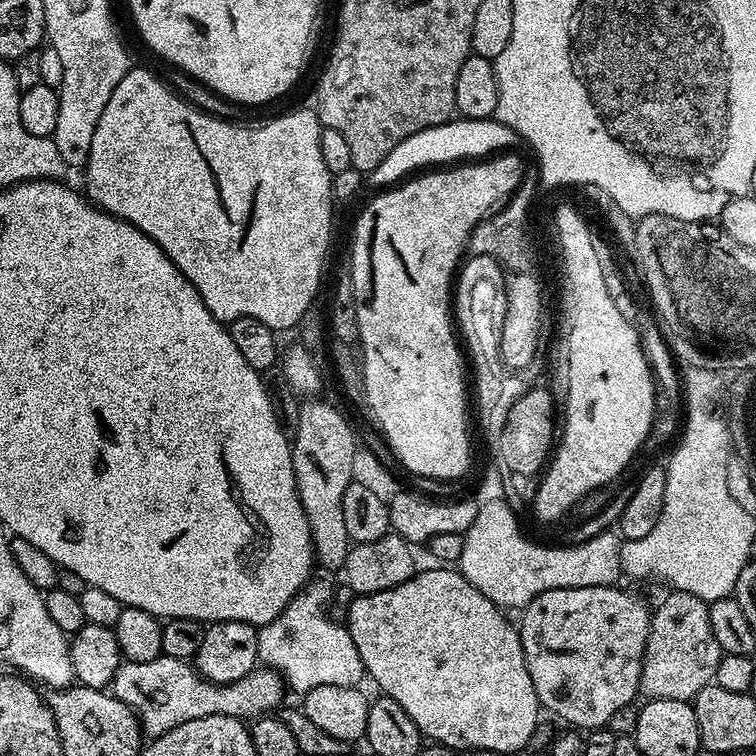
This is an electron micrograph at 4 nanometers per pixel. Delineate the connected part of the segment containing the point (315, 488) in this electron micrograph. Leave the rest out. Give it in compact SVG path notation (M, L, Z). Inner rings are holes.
M308 398L301 403L298 414L298 430L291 437L292 465L298 498L310 522L312 550L317 565L324 568L343 569L344 559L350 547L346 534L346 521L342 518L342 494L346 486L354 483L352 455L358 448L358 436L348 425L348 420L332 404L321 398Z

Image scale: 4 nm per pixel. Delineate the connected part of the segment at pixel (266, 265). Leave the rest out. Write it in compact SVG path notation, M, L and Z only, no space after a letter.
M129 67L126 78L114 86L102 118L98 118L98 127L94 130L94 139L90 142L90 158L86 165L88 189L86 195L97 208L130 222L142 234L146 234L178 266L178 270L198 290L206 310L214 314L221 322L231 322L238 318L258 318L266 322L273 330L280 328L295 329L303 320L306 310L313 307L316 291L320 288L320 275L324 272L324 259L328 256L328 243L332 240L332 173L326 170L322 162L322 146L318 146L320 137L319 116L311 107L300 108L297 112L288 112L285 116L276 116L269 124L260 124L257 128L239 128L236 124L227 124L216 116L207 116L196 108L191 108L184 100L179 100L158 77L144 68Z

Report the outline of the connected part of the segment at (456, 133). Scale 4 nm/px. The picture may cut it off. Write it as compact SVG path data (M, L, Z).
M456 118L447 124L422 130L398 142L398 146L394 146L394 150L390 150L386 158L382 158L382 166L378 166L371 172L370 180L376 184L384 184L380 186L396 186L405 178L411 177L417 170L424 170L429 166L448 166L453 162L467 161L469 158L488 158L501 150L515 149L512 148L515 144L518 144L516 132L495 118L486 120Z

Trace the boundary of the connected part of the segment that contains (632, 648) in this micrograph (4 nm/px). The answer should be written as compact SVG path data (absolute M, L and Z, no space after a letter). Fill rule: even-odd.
M582 586L581 588L563 588L562 590L546 590L538 594L522 610L524 616L518 620L518 631L522 650L526 658L526 670L530 670L530 682L534 682L536 696L540 700L541 709L553 712L560 720L565 720L565 725L571 726L576 730L600 730L608 723L608 719L613 717L614 710L621 709L622 706L633 703L640 692L640 675L644 665L644 651L646 642L650 634L652 625L652 612L644 605L644 600L640 596L635 596L632 592L627 592L621 586Z

